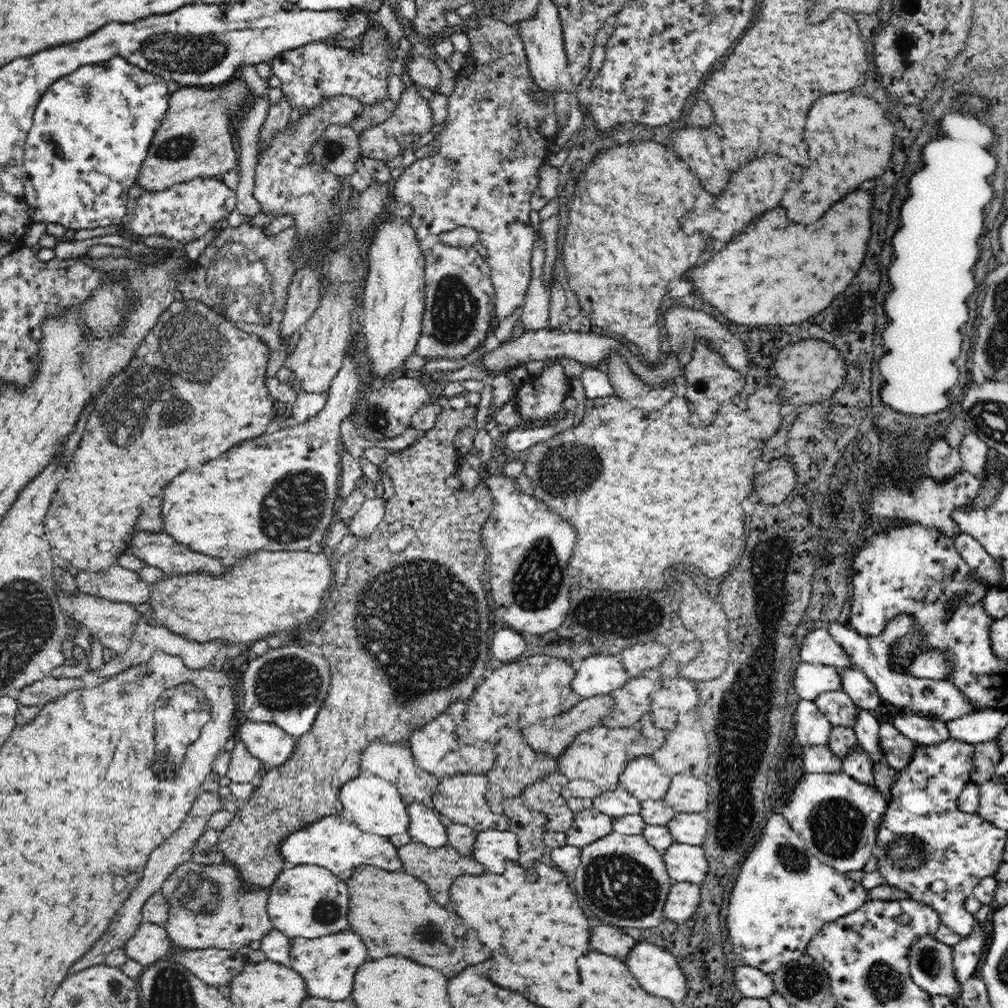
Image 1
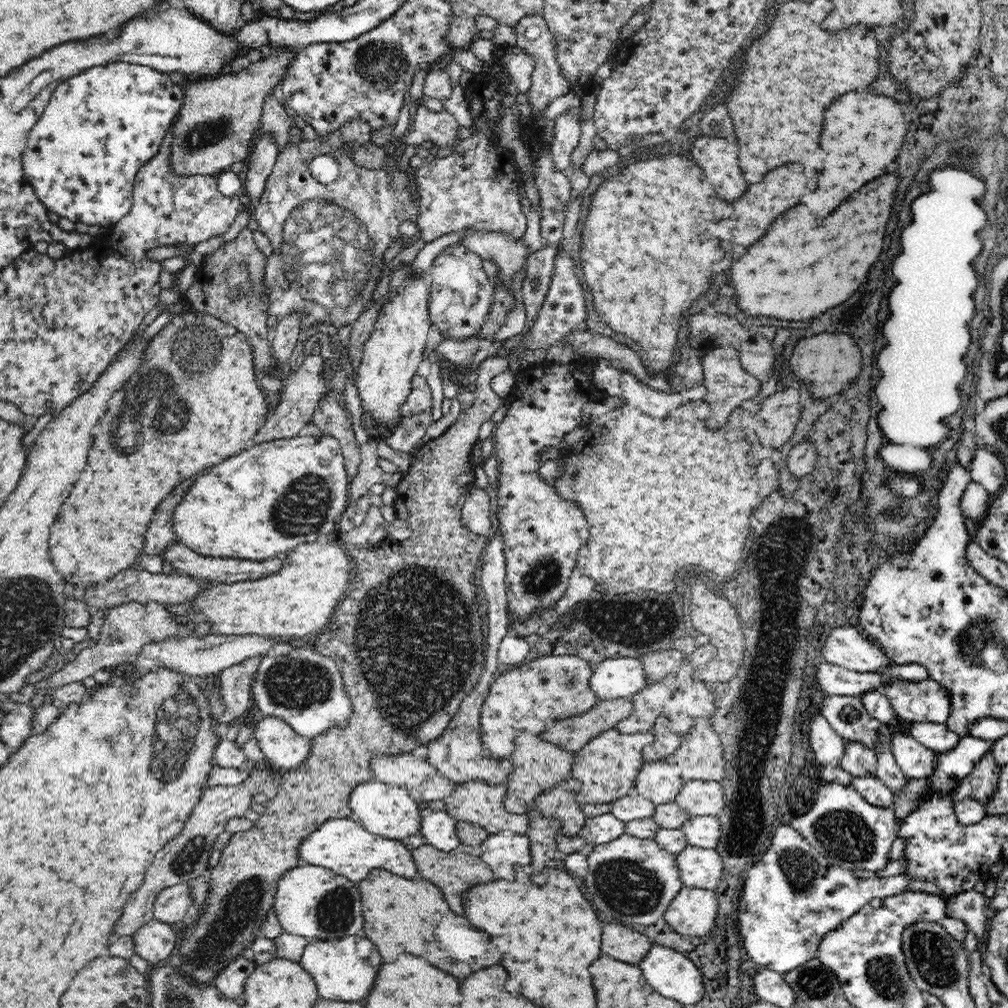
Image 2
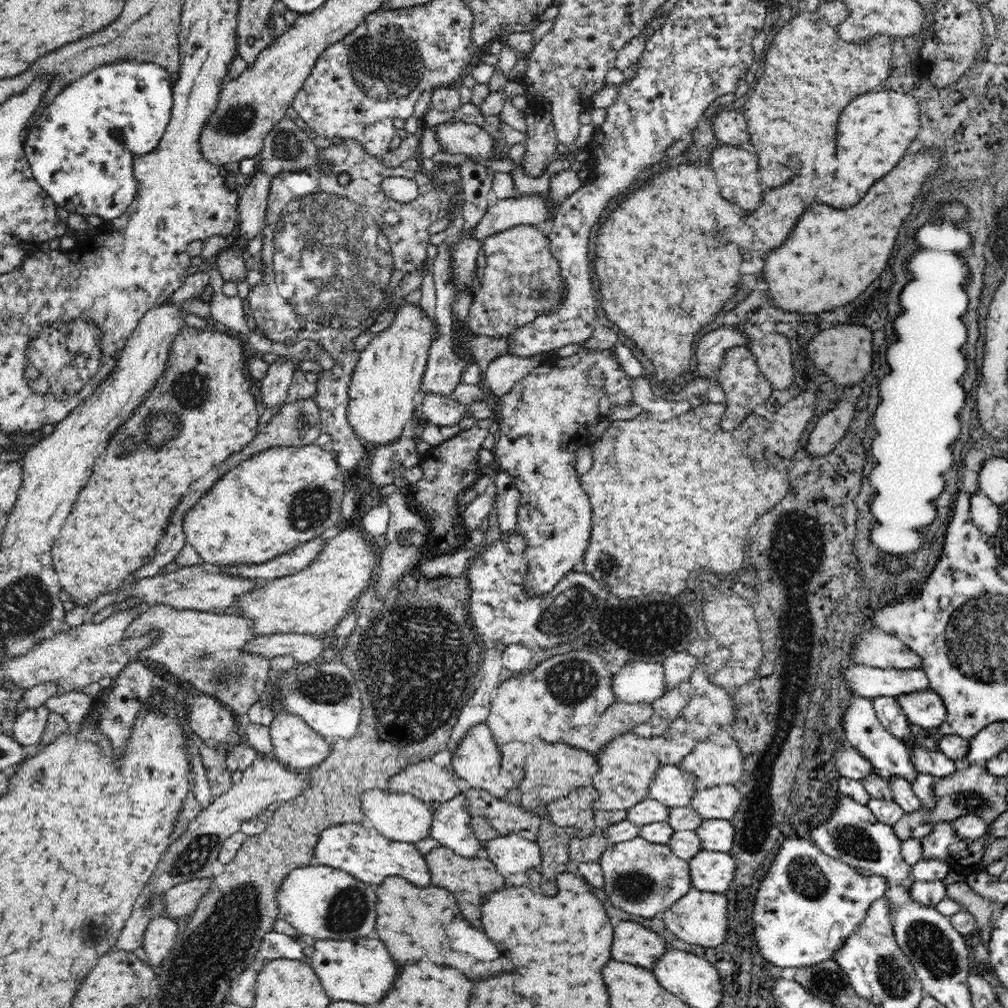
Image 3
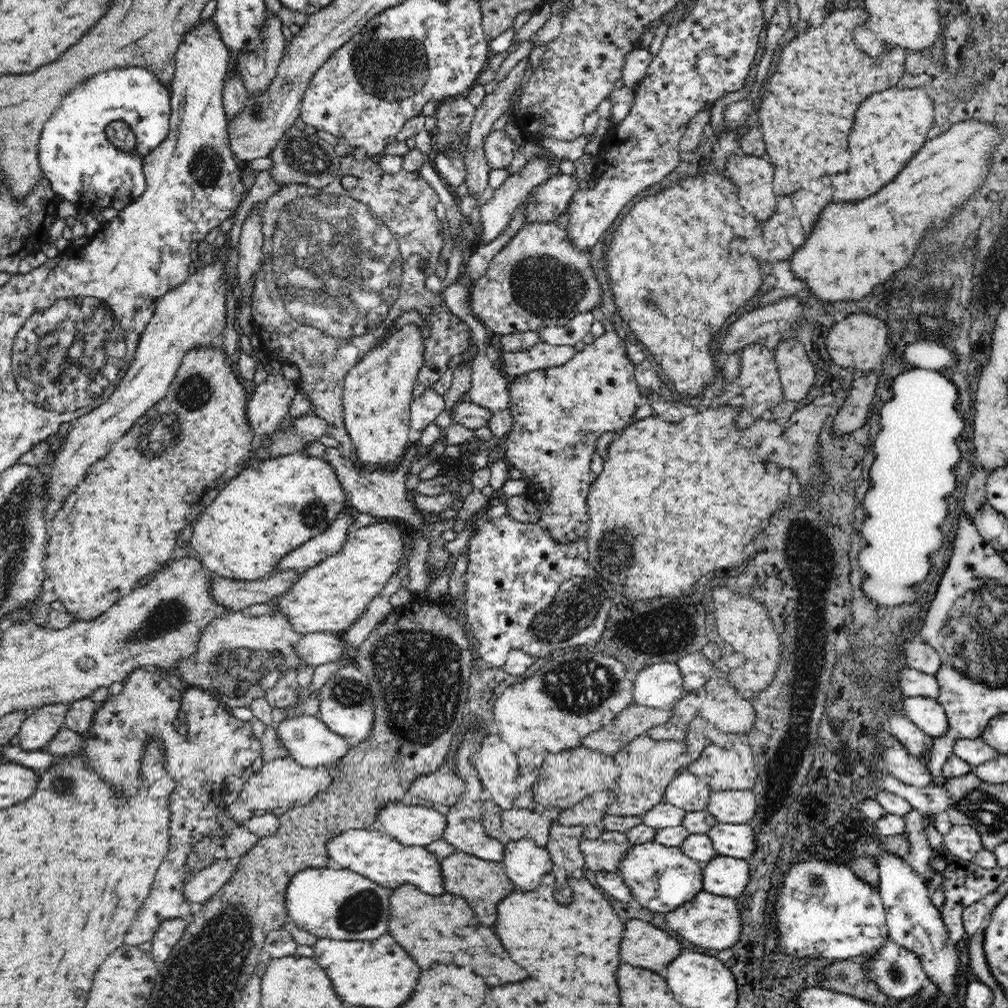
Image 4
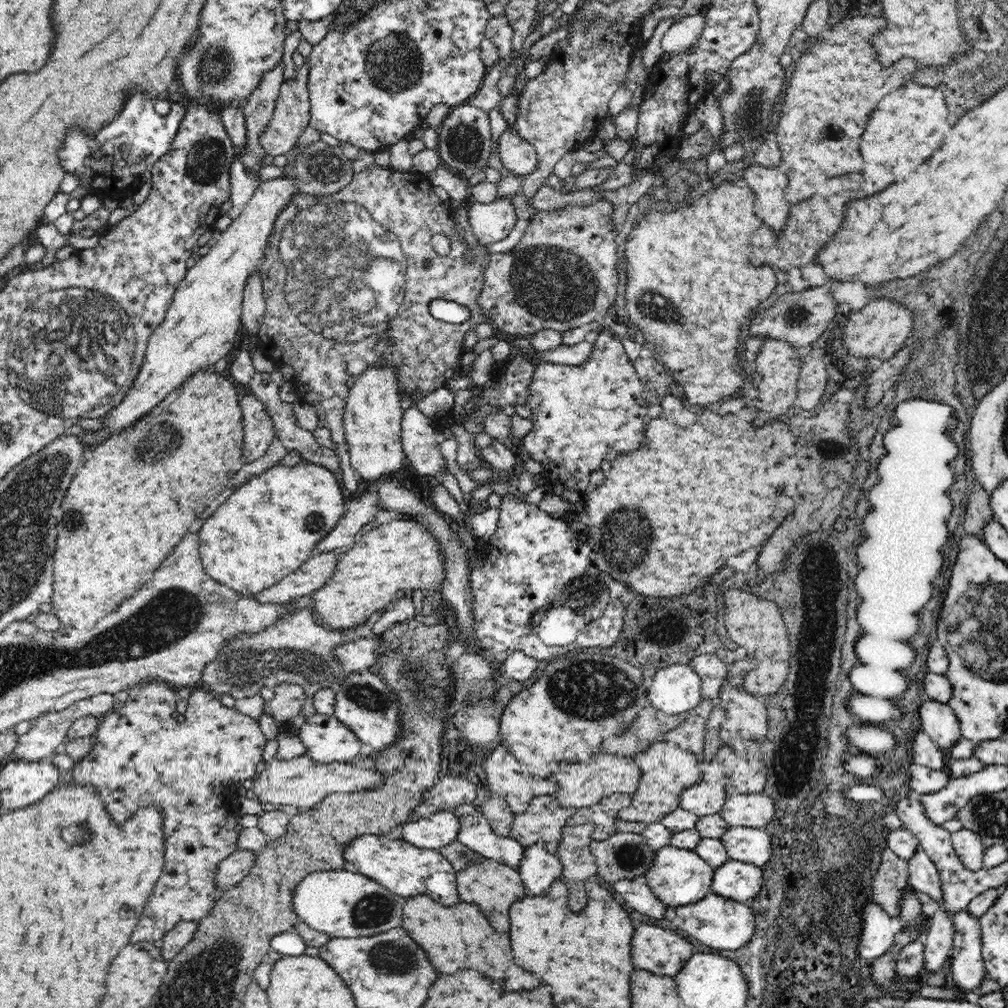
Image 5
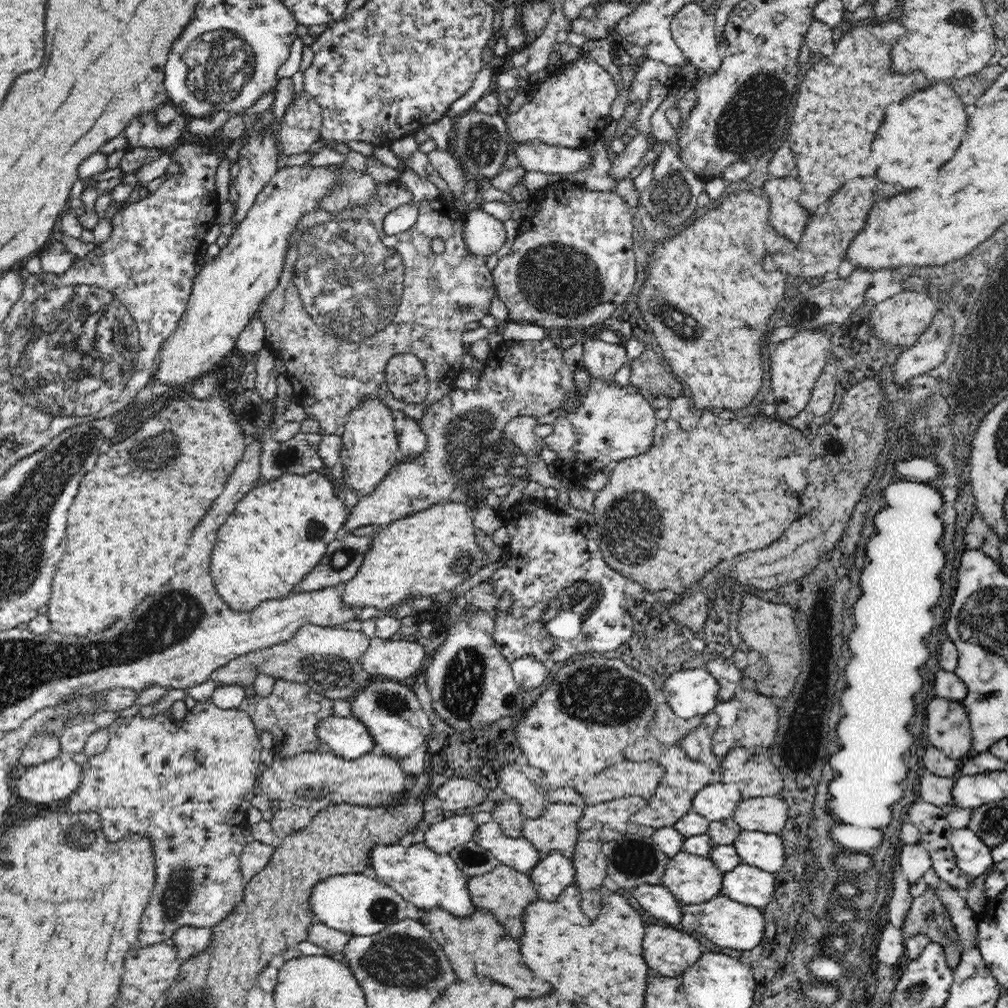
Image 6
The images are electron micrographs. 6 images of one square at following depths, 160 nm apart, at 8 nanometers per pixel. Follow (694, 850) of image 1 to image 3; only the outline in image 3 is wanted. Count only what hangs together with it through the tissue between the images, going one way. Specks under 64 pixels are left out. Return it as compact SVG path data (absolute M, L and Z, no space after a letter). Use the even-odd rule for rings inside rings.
M700 850L688 861L688 872L694 889L725 894L734 881L736 862L730 853Z

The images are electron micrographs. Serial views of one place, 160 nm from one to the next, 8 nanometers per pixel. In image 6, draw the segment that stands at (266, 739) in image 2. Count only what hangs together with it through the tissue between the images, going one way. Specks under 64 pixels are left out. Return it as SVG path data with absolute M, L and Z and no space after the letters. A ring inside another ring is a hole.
M330 716L316 725L316 735L324 748L339 758L354 760L377 750L374 737L360 720Z

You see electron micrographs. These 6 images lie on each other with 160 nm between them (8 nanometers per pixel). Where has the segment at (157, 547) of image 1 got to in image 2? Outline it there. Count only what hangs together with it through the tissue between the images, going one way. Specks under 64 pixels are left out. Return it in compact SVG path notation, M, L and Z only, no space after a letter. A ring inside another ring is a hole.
M176 542L175 544L169 545L161 554L161 558L165 558L162 562L168 561L171 563L173 570L180 571L185 575L190 575L195 579L206 580L209 582L220 582L220 583L236 583L244 580L258 580L260 577L266 577L270 573L276 572L281 565L284 564L284 557L278 556L273 559L266 559L263 561L253 560L238 560L233 558L214 558L212 556L202 556L197 552L194 552L191 548L186 545Z

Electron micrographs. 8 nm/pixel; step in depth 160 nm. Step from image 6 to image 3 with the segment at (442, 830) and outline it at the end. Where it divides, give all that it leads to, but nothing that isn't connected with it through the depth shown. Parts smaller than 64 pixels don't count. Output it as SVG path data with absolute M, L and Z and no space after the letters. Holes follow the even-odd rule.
M372 788L360 796L360 806L366 817L365 823L376 828L382 836L390 840L415 843L430 837L433 814L427 803L412 794Z

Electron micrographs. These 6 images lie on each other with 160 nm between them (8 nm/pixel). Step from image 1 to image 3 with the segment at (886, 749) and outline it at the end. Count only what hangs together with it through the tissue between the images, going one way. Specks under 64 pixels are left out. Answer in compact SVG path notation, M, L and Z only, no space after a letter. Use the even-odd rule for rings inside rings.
M923 746L909 748L909 754L916 771L934 775L937 779L954 774L959 768L957 762L947 758L940 750L928 751Z

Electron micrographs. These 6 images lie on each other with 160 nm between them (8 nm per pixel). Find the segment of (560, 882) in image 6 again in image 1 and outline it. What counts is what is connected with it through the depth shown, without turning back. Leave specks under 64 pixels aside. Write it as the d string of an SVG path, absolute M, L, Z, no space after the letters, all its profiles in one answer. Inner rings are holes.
M484 830L476 834L472 856L492 874L502 874L508 860L518 860L518 835L514 832Z

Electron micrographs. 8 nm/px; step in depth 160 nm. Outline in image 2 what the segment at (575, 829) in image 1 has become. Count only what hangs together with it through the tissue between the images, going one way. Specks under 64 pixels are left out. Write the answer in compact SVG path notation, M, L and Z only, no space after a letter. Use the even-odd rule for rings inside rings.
M612 813L585 818L585 822L579 827L578 836L584 838L588 844L608 843L625 834L625 822L618 820Z

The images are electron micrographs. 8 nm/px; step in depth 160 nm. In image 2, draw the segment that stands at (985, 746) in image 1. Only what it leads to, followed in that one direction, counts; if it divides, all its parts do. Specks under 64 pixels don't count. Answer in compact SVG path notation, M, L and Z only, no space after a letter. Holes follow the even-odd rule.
M989 751L976 764L972 772L958 782L958 786L951 792L951 800L978 800L980 804L986 804L992 794L996 792L996 786L1000 778L1001 767L994 761L992 751Z

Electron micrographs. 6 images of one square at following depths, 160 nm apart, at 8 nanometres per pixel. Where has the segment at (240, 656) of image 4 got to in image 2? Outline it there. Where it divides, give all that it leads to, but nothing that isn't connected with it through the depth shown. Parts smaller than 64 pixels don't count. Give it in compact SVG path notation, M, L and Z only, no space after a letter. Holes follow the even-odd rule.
M152 601L145 605L128 602L112 608L104 608L105 621L98 635L95 646L81 657L71 657L70 660L57 672L51 674L47 680L38 682L37 691L41 689L56 689L59 686L81 682L93 676L96 670L110 670L116 664L121 664L141 653L142 646L152 640L168 640L172 636L196 636L210 635L209 624L204 621L183 620L180 616L174 616L162 603Z

